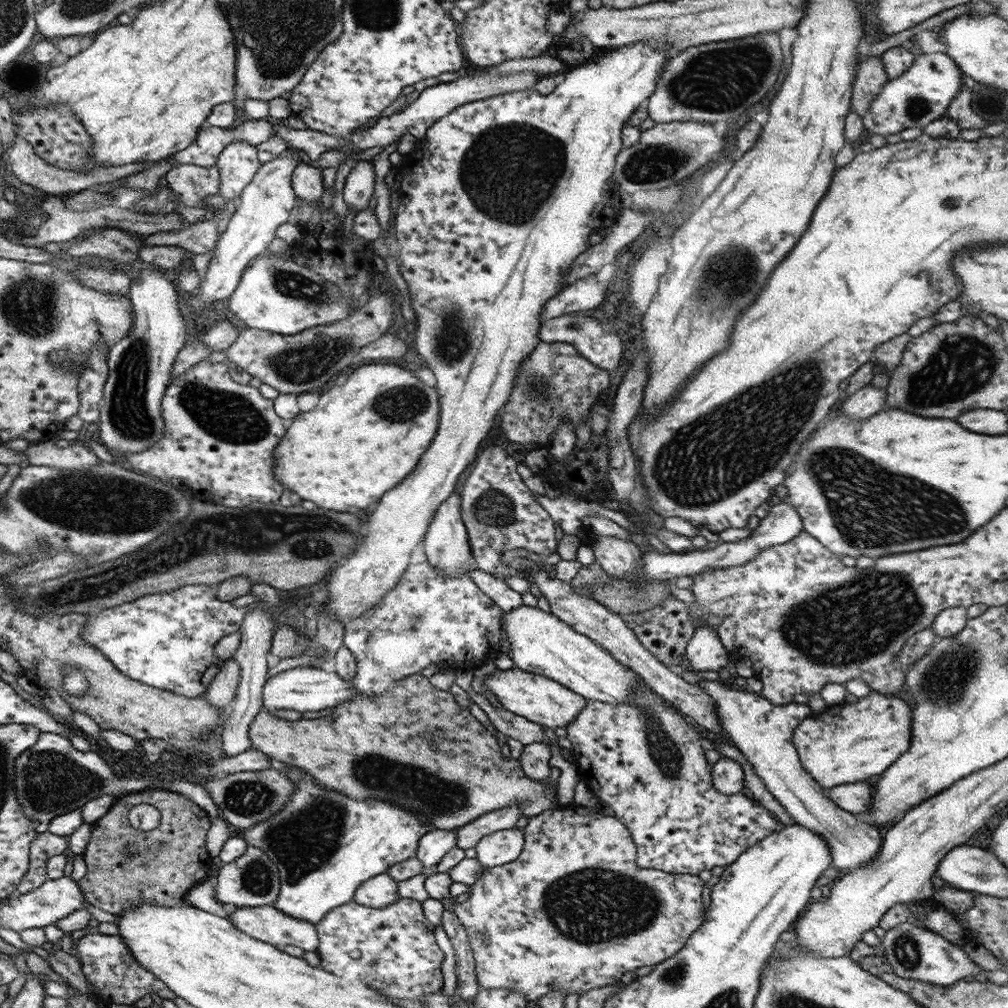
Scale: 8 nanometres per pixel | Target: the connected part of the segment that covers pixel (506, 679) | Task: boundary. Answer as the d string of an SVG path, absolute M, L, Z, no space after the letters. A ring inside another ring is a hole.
M515 666L502 670L483 680L482 692L497 696L502 708L510 713L522 716L544 728L568 725L586 705L586 699L559 682L545 676L529 673Z

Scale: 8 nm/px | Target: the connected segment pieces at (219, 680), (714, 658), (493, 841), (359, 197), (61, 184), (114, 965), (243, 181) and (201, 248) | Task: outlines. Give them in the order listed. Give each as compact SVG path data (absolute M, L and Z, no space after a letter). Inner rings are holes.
M234 658L226 661L226 666L222 672L217 674L216 680L209 692L205 694L206 700L213 703L213 706L224 708L236 696L238 683L240 683L240 664Z
M708 625L700 626L688 642L685 658L694 672L718 672L728 668L731 655L715 633Z
M516 826L486 834L475 846L477 860L486 869L505 865L519 858L524 841L523 829Z
M358 161L357 163L346 177L342 192L348 208L351 207L356 212L360 212L364 207L372 204L376 172L374 164L370 161Z
M16 136L12 146L5 150L2 159L3 169L9 169L14 175L26 184L30 184L34 188L43 191L44 193L52 195L60 195L69 192L80 192L84 189L92 188L99 183L114 182L119 178L124 178L132 173L141 172L149 166L158 163L143 163L143 164L130 164L120 167L100 167L93 170L92 173L81 173L64 170L57 168L52 164L49 164L46 160L43 160L34 147L24 138Z
M99 932L88 933L76 943L71 952L79 960L82 972L88 980L88 986L94 988L96 997L101 1002L133 1005L143 996L160 996L161 1000L175 1000L174 991L166 986L153 971L142 967L134 958L129 944L120 935L106 935Z
M235 141L219 154L216 166L221 172L221 196L225 197L224 205L220 204L220 212L229 201L241 196L246 185L260 172L256 145L246 141Z
M208 220L208 221L198 221L198 223L192 223L190 227L183 228L183 230L176 231L176 232L156 232L155 234L148 235L144 239L138 239L138 240L144 240L144 245L146 246L172 246L176 245L182 248L185 248L186 250L196 254L206 254L206 252L210 252L210 250L214 250L216 248L216 243L218 240L218 230L217 225L214 220Z

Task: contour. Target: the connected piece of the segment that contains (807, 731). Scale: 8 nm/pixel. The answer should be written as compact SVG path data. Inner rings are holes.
M875 691L847 704L833 708L828 705L824 711L810 714L794 729L793 743L801 765L825 790L882 774L910 747L911 712L912 704Z

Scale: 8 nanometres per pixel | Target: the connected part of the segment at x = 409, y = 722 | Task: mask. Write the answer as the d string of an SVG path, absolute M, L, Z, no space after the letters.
M422 673L413 674L409 677L402 679L401 681L394 681L394 685L390 685L390 689L386 689L386 692L378 696L356 696L348 701L342 702L340 706L333 708L330 712L330 716L325 718L320 717L316 720L301 719L298 721L290 721L282 718L277 718L269 711L262 710L256 714L254 721L250 724L248 734L251 740L251 746L254 749L262 751L265 755L275 758L280 764L296 766L298 769L308 771L313 778L336 792L342 792L346 796L350 796L354 800L382 800L382 802L390 802L390 804L396 804L404 810L410 810L422 818L426 818L426 822L432 826L433 830L455 830L458 827L464 826L474 819L478 818L482 814L487 812L500 810L506 808L506 806L512 806L512 804L522 804L522 816L533 817L544 810L559 808L559 804L556 804L556 798L558 793L556 787L550 787L546 785L546 781L535 781L528 778L522 770L521 764L516 759L504 759L502 753L500 753L499 742L497 738L486 729L486 726L482 725L472 716L468 707L459 706L454 696L449 691L444 692L436 688L429 680L428 677L422 675Z

